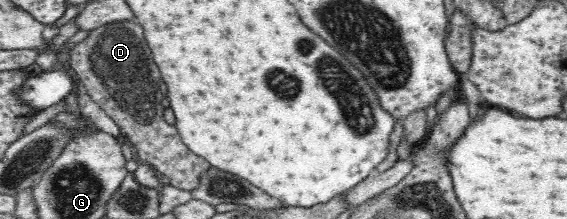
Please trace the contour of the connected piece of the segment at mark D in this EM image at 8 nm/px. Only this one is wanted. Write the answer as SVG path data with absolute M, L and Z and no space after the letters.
M134 20L104 24L87 31L83 39L75 44L74 48L71 48L69 52L70 68L76 72L76 76L82 81L94 102L117 124L121 134L133 146L139 158L146 160L153 169L164 174L170 185L191 191L197 187L198 179L206 169L209 169L210 164L204 158L196 156L194 152L188 152L188 148L180 140L180 134L176 132L174 126L168 126L168 124L160 126L162 112L164 112L162 106L160 106L160 100L164 98L162 92L160 92L160 84L162 84L160 70L158 70L158 66L154 64L154 60L150 56L148 44L142 44L142 42L146 42L144 34L142 34L142 26Z

